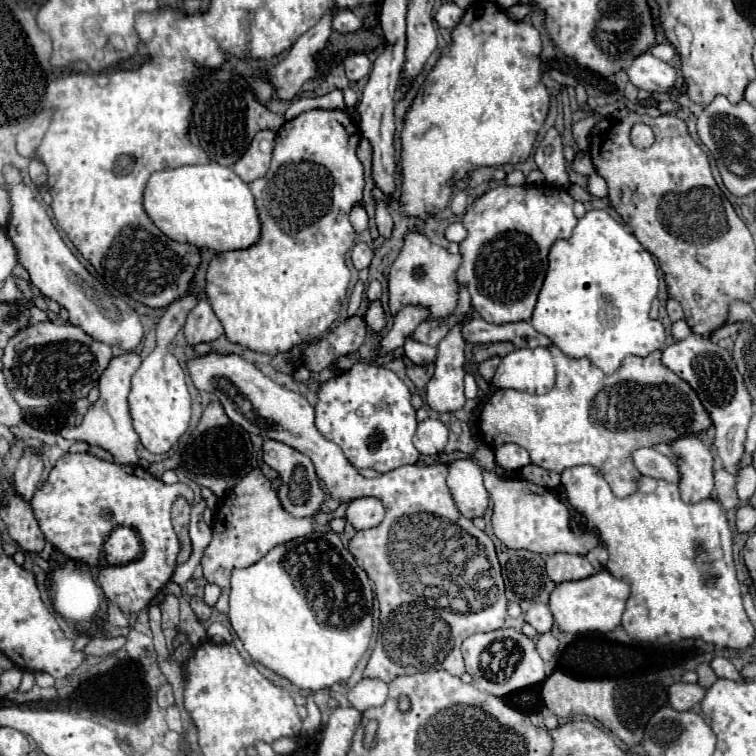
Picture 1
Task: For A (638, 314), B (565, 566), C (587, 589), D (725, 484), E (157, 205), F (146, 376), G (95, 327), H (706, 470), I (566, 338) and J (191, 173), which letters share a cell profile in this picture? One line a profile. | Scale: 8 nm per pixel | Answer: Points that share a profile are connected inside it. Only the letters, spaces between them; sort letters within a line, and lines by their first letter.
A I
B
C
D
E J
F
G
H

